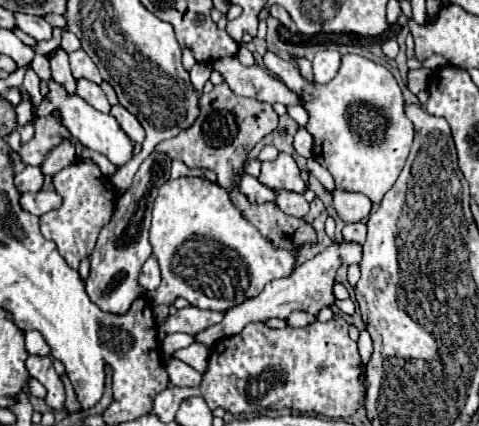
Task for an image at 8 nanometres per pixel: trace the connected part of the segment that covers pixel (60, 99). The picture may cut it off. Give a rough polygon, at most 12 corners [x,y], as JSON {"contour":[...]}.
{"contour":[[44,55],[32,69],[48,85],[38,115],[58,111],[84,147],[114,165],[132,159],[132,141],[112,115],[52,79]]}

